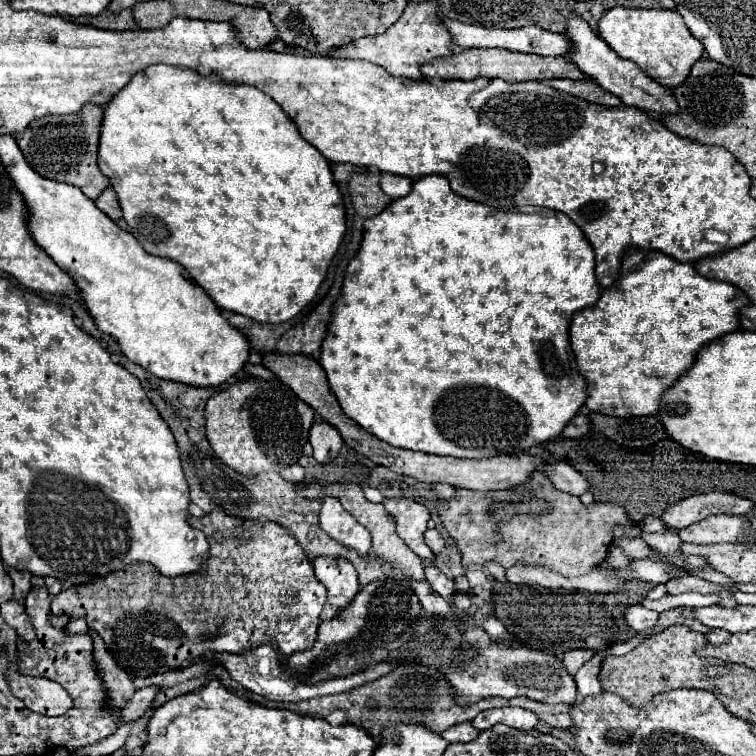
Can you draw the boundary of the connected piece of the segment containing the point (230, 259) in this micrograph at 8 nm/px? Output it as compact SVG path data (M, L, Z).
M150 65L148 69L138 71L132 81L104 107L98 167L104 175L108 175L110 185L118 195L130 233L142 243L148 253L180 263L218 307L246 315L260 323L288 321L314 299L318 287L326 277L326 269L346 233L342 195L334 185L328 161L316 147L308 145L308 141L300 137L296 125L288 119L280 105L276 105L266 93L252 89L250 85L224 85L224 81L216 81L216 77L200 77L196 69Z

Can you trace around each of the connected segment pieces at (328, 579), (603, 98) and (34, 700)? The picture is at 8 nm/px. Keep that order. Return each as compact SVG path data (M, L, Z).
M314 557L312 565L316 579L328 589L328 603L336 609L350 605L360 589L354 565L344 557Z
M552 79L550 85L558 91L564 91L564 93L570 93L570 95L576 95L576 97L582 97L586 101L592 101L592 103L598 103L598 105L606 105L606 107L620 107L622 101L608 93L606 89L602 89L594 79L590 81L572 81L572 79Z
M10 665L8 669L8 683L12 693L34 713L56 717L72 707L72 699L64 687L44 677L24 677L16 671L16 665Z

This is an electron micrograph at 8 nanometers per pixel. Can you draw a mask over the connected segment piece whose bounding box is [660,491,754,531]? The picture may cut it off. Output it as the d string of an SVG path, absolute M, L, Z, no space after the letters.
M700 493L686 497L674 505L670 505L662 515L662 523L666 529L680 531L692 523L698 523L710 515L744 515L754 507L750 499L728 495L728 493Z

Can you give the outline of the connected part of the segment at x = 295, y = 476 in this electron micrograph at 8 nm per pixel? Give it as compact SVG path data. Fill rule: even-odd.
M292 465L292 467L288 467L288 469L282 469L282 471L280 471L280 477L284 477L284 479L290 481L290 483L296 483L296 481L306 479L306 471L304 471L304 467L300 467L300 465Z

